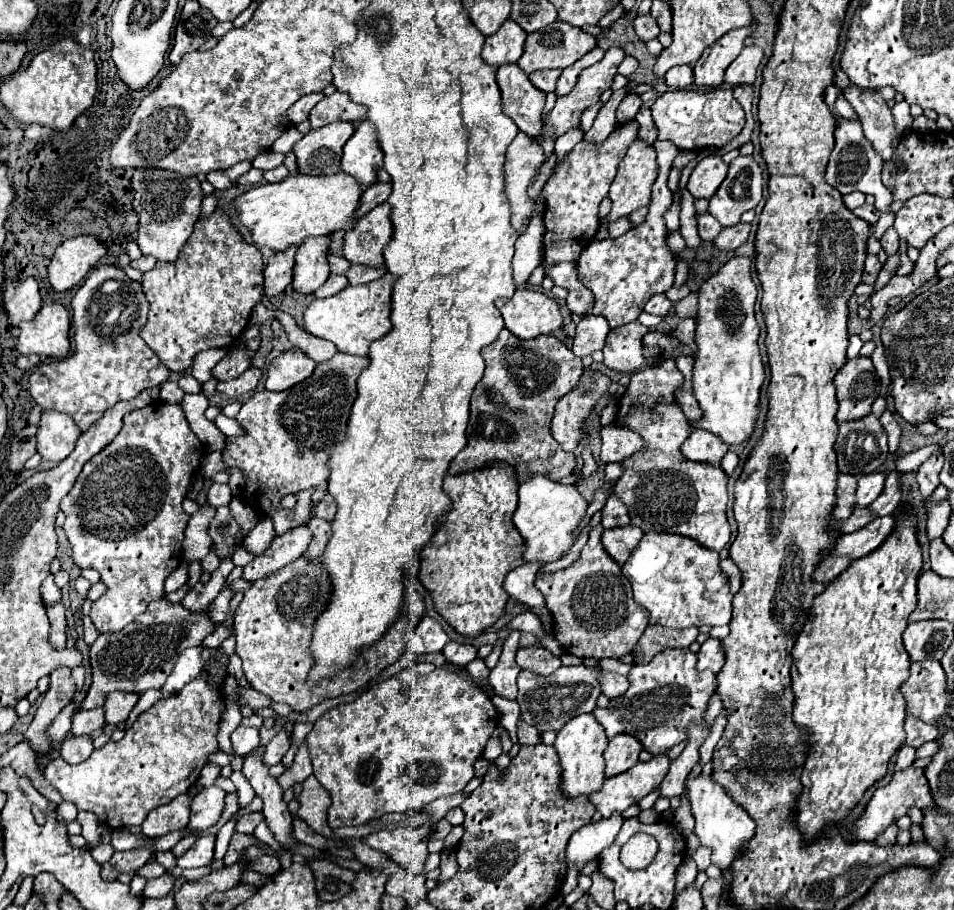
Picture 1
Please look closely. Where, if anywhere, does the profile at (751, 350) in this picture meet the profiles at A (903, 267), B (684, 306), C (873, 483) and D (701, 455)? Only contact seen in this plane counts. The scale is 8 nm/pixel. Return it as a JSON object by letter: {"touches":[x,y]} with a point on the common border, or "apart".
{"A":"apart","B":{"touches":[697,304]},"C":"apart","D":{"touches":[711,432]}}

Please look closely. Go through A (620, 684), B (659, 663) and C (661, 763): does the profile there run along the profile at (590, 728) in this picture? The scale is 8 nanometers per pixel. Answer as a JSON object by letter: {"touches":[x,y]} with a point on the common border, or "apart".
{"A":"apart","B":{"touches":[600,724]},"C":{"touches":[599,789]}}

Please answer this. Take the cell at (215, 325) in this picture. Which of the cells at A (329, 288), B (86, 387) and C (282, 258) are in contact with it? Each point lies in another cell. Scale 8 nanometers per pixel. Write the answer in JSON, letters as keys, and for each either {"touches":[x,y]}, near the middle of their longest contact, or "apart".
{"A":"apart","B":{"touches":[143,326]},"C":{"touches":[263,280]}}

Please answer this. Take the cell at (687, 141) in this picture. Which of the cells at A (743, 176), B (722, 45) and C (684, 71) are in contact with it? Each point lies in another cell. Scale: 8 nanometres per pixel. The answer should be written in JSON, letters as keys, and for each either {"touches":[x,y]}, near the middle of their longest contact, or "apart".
{"A":"apart","B":{"touches":[709,87]},"C":{"touches":[677,88]}}

